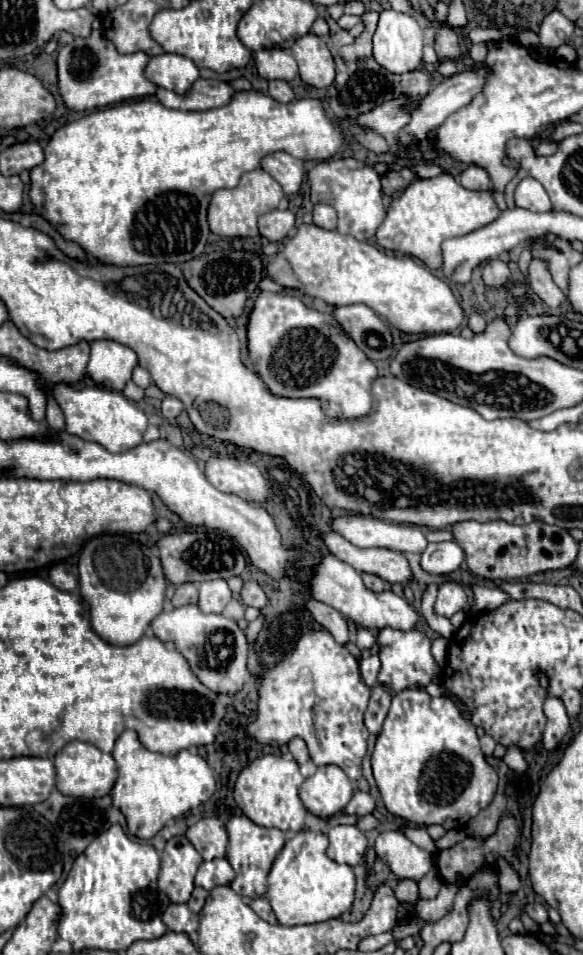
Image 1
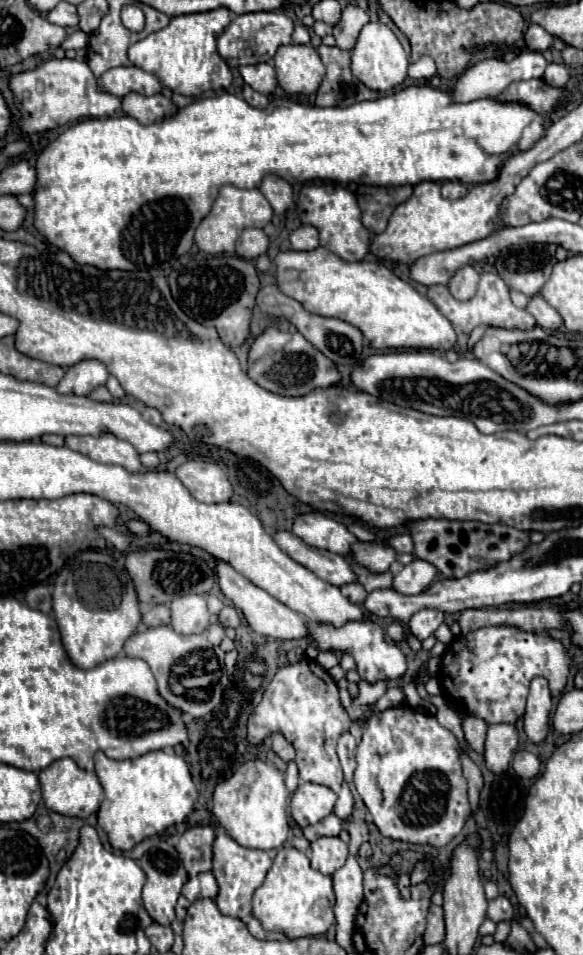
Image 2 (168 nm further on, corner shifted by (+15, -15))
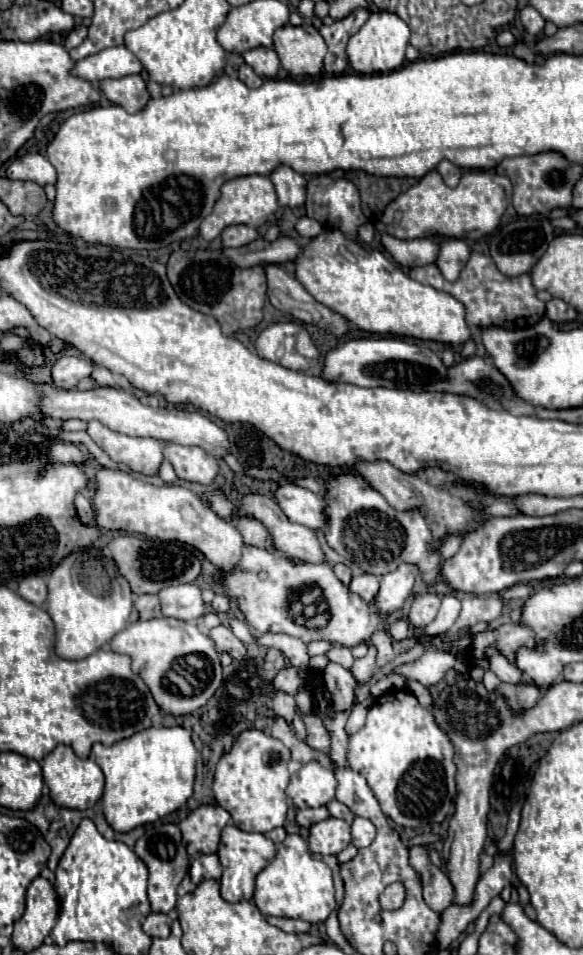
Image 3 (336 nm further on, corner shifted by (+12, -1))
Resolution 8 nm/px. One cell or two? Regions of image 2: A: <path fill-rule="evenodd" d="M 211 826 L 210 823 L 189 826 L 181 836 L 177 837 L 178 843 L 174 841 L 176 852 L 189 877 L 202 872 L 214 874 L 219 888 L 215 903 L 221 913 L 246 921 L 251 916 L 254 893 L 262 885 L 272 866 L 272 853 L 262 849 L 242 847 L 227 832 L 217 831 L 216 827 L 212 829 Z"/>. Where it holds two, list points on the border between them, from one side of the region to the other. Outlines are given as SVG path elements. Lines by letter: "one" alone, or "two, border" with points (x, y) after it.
A: two, border (216, 830), (211, 846), (211, 871)

